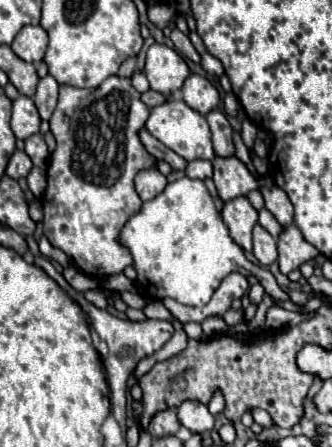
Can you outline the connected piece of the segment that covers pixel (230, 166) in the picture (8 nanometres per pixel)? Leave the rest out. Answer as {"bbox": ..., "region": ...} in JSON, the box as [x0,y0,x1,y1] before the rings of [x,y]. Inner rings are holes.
{"bbox":[214,158,262,202],"region":[[[214,158],[214,184],[218,188],[218,196],[228,202],[240,196],[248,196],[248,192],[262,186],[262,180],[256,180],[248,168],[236,158]]]}

